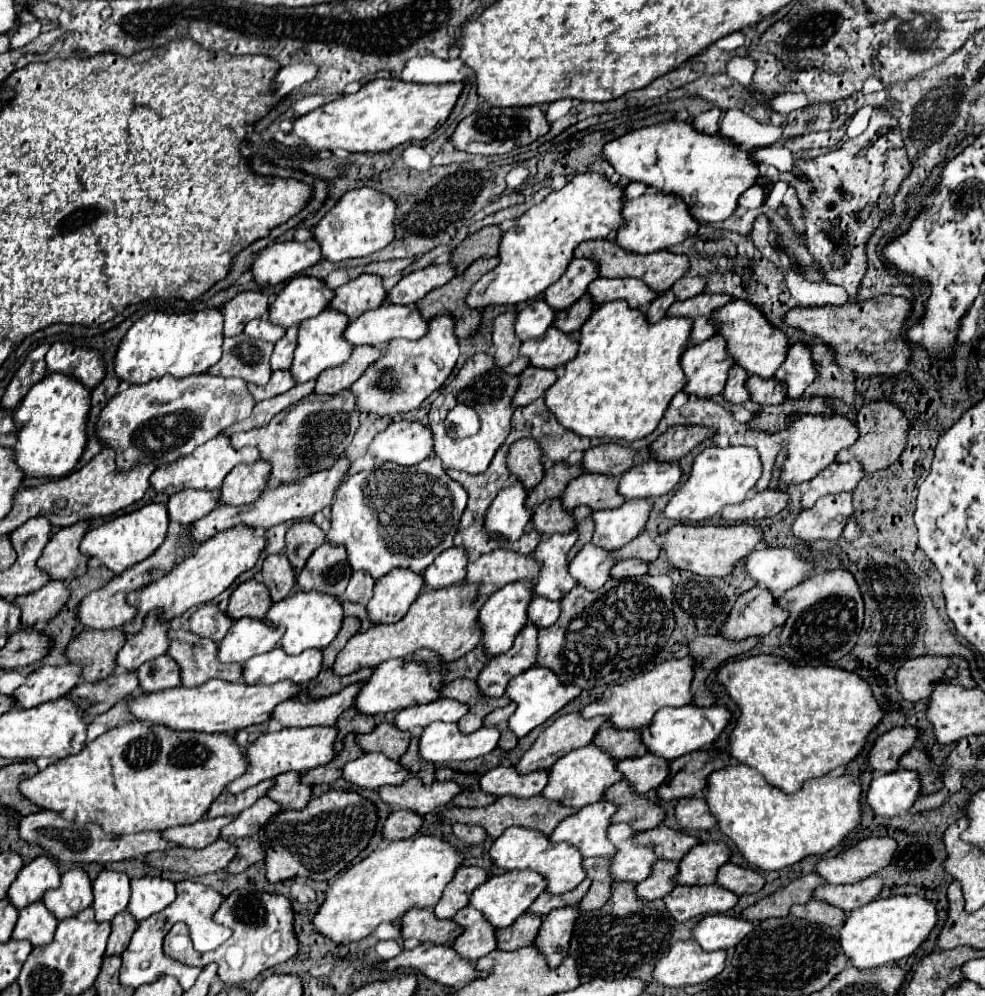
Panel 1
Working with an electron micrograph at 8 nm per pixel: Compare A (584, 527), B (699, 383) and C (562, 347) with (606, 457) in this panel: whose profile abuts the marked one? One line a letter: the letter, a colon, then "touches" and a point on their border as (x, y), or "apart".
A: apart
B: apart
C: apart

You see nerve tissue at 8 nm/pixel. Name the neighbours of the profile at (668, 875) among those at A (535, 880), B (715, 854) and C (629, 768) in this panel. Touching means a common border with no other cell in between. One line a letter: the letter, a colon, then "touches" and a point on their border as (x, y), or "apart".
A: apart
B: touches (675, 874)
C: apart

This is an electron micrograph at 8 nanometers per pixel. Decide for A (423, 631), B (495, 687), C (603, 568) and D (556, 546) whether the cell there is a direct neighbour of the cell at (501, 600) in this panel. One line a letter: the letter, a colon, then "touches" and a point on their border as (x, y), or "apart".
A: touches (479, 624)
B: touches (513, 642)
C: apart
D: touches (532, 588)

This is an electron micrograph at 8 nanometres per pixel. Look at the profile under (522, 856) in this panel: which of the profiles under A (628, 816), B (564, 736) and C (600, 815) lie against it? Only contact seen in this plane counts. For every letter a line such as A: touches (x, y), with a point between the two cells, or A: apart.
A: apart
B: apart
C: touches (569, 843)

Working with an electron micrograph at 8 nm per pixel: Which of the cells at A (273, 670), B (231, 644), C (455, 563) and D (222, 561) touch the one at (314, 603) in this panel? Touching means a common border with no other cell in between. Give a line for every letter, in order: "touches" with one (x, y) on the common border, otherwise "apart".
A: touches (298, 653)
B: touches (276, 626)
C: apart
D: apart

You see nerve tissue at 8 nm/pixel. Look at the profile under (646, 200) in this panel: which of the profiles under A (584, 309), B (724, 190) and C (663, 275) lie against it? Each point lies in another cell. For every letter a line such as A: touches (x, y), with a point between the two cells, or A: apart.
A: apart
B: touches (681, 199)
C: touches (635, 252)

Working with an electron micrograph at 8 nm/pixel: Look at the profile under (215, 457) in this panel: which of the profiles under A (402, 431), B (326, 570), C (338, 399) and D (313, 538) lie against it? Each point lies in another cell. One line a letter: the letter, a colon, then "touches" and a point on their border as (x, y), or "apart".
A: apart
B: apart
C: touches (244, 446)
D: apart

